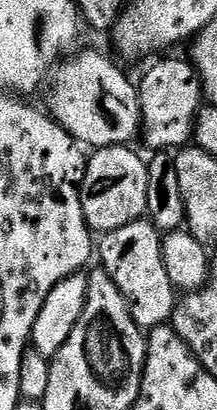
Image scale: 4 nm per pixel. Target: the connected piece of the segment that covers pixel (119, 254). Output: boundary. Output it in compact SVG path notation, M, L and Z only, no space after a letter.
M143 217L120 229L112 229L101 236L96 247L97 258L102 258L101 270L116 281L116 289L130 304L130 312L136 325L143 329L161 327L174 318L176 289L164 269L162 256L162 235L149 218Z

